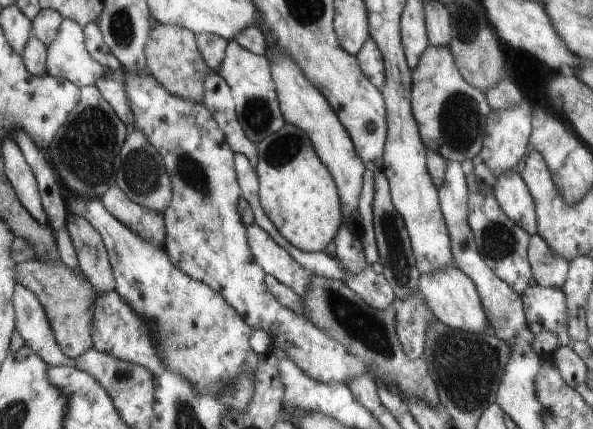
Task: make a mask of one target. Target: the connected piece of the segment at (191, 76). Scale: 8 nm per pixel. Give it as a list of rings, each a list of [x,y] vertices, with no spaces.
[[[161,24],[151,30],[151,42],[147,46],[147,70],[155,74],[173,94],[179,94],[183,98],[191,98],[195,102],[205,102],[205,82],[209,76],[211,66],[207,64],[201,46],[199,36],[195,30],[179,26],[179,24]]]

